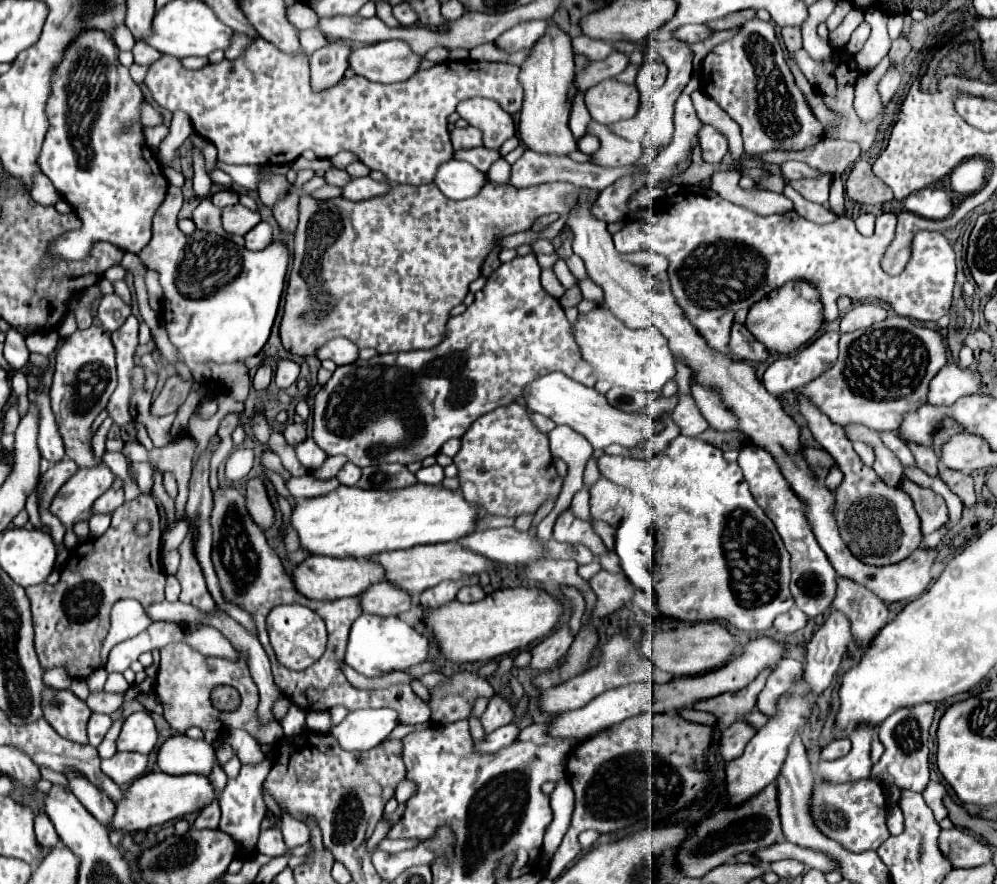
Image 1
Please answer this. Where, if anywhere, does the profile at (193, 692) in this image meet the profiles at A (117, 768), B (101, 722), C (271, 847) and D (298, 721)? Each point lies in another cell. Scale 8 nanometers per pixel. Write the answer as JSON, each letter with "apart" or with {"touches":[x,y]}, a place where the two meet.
{"A":"apart","B":"apart","C":"apart","D":{"touches":[282,728]}}

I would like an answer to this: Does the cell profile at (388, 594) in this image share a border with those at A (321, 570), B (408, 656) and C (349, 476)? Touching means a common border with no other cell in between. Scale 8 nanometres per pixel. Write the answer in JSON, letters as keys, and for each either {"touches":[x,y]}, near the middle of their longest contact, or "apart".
{"A":{"touches":[372,585]},"B":{"touches":[379,614]},"C":"apart"}

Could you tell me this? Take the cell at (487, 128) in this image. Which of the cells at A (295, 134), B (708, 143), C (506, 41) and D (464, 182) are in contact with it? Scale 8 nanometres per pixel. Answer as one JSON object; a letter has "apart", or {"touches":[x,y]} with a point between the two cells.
{"A":{"touches":[487,98]},"B":"apart","C":"apart","D":"apart"}

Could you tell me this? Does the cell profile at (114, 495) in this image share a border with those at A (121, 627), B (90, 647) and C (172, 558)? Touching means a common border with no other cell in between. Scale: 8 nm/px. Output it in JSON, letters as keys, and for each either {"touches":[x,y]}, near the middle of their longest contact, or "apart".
{"A":"apart","B":{"touches":[118,508]},"C":"apart"}

